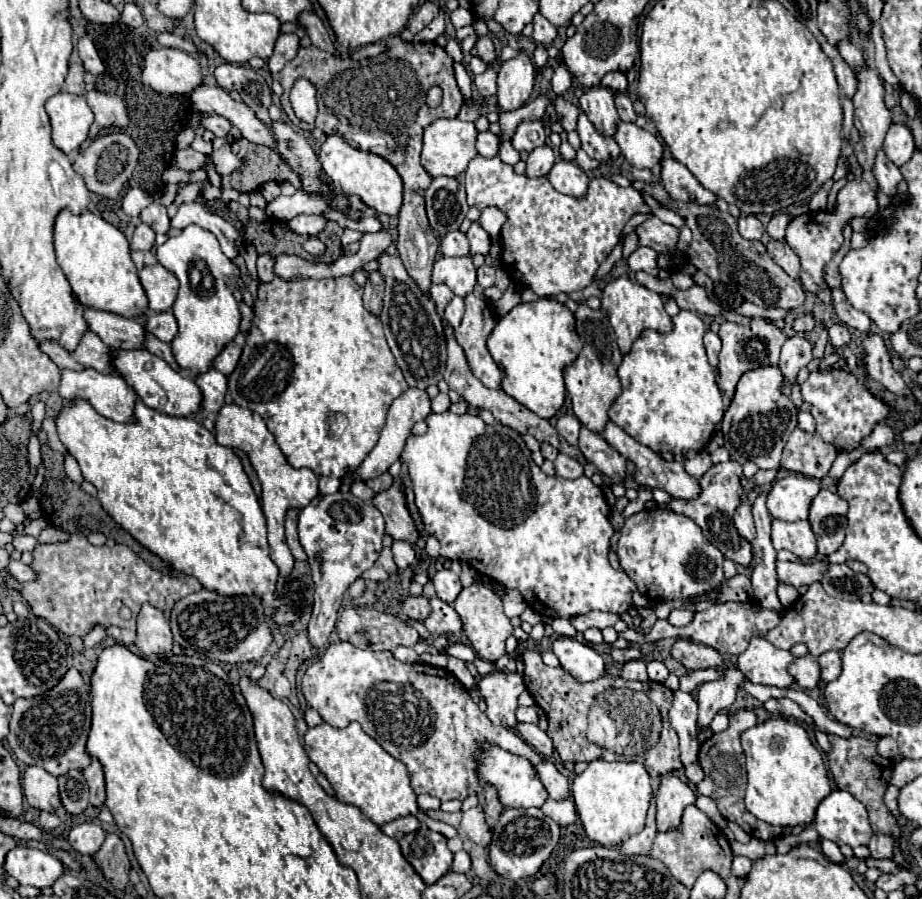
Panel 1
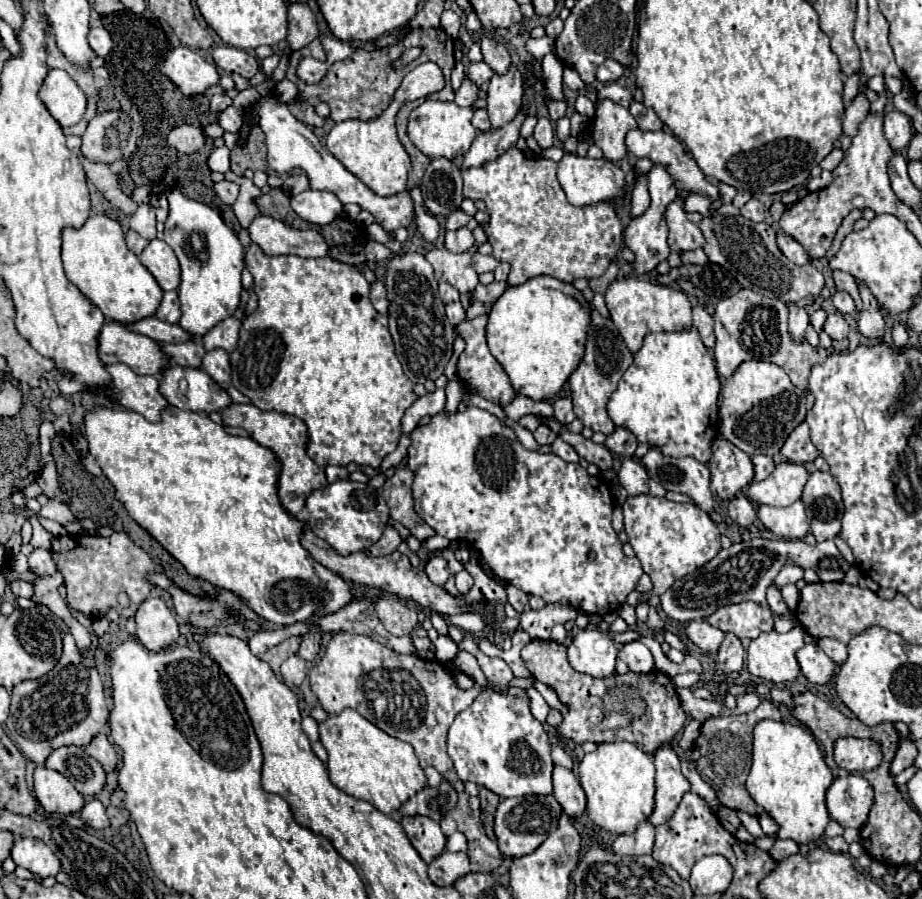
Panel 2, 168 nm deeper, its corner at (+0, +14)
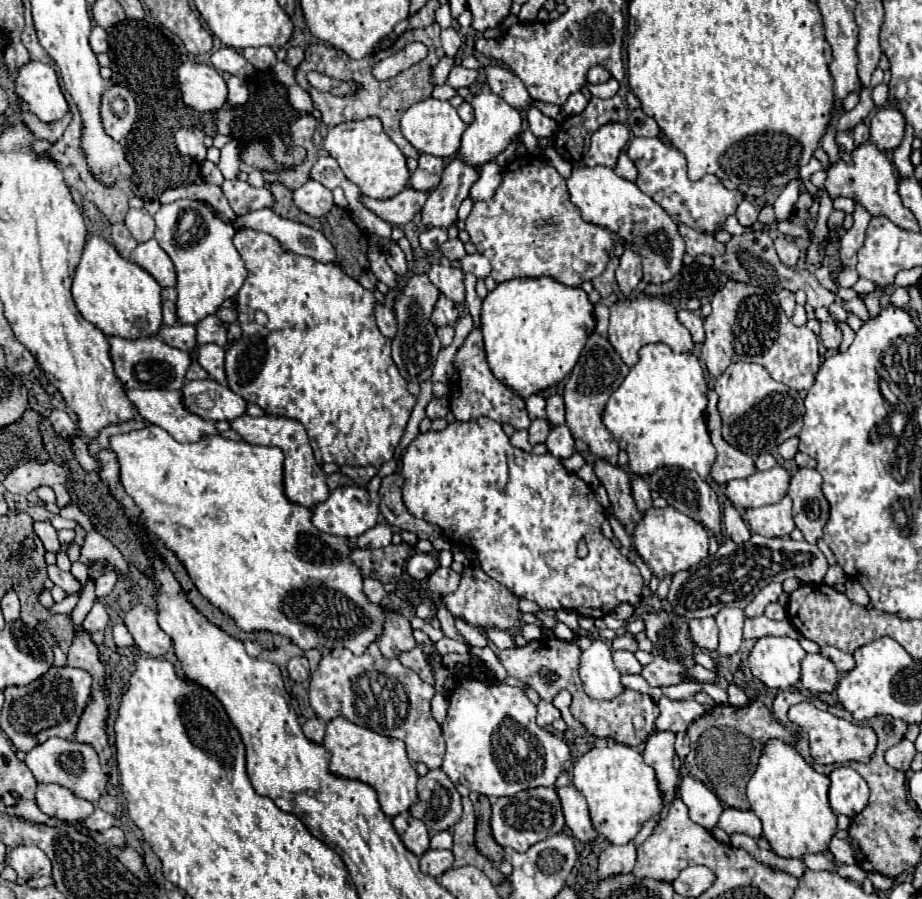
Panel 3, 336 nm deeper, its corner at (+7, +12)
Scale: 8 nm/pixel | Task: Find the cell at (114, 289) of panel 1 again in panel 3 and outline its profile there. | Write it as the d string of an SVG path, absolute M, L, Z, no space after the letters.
M98 235L86 241L82 259L74 273L72 295L80 315L92 325L96 325L104 335L122 339L156 335L162 327L160 291L162 287L148 271L144 271L132 261L122 259L108 241Z

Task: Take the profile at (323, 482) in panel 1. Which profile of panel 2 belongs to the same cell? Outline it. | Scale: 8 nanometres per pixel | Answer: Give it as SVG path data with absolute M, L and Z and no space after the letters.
M329 465L329 467L325 467L325 473L327 473L327 481L329 481L329 483L349 477L349 471L347 471L345 467L339 467L339 465Z

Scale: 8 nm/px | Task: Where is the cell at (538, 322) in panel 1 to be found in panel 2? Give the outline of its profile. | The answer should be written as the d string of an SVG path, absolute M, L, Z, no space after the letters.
M541 275L541 277L529 279L523 285L509 287L495 301L489 313L489 323L487 323L487 345L493 357L503 365L517 395L529 397L533 401L549 401L561 391L563 383L579 365L585 351L587 325L589 325L587 301L583 299L581 291L577 291L571 283L563 283L559 279Z

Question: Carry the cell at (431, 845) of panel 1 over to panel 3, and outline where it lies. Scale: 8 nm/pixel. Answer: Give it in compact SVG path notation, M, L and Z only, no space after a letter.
M402 813L402 815L396 815L392 819L392 825L396 829L396 833L400 835L402 843L414 853L414 855L422 855L422 851L426 851L426 847L430 847L430 835L428 835L428 829L426 825L420 821L420 819L414 819L412 815L408 813Z

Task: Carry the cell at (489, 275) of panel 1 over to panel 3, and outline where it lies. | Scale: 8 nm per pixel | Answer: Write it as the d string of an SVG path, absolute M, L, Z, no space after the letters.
M466 255L462 261L462 271L464 273L472 273L478 279L486 279L490 275L490 261L484 255Z

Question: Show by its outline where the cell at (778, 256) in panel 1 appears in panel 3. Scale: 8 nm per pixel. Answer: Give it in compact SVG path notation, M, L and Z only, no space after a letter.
M778 237L778 239L774 239L774 245L776 245L776 253L784 265L794 267L798 263L800 251L792 241L788 241L786 237Z

